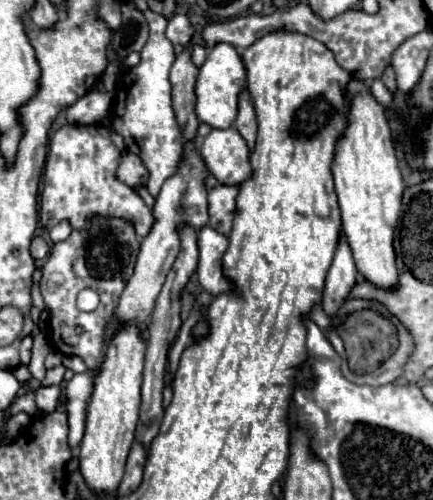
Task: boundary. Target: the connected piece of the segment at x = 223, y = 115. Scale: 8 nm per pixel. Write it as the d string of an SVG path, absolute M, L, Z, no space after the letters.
M216 43L208 55L204 65L198 69L194 93L196 93L196 103L194 103L194 113L198 121L210 125L212 129L228 129L236 115L238 115L238 93L246 85L246 67L242 65L240 55L230 43Z

